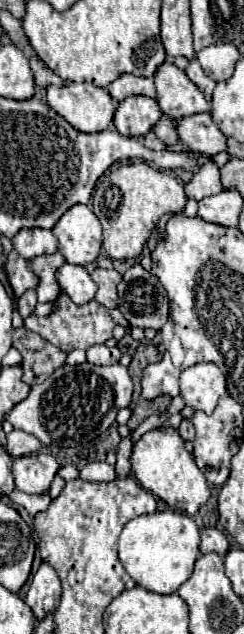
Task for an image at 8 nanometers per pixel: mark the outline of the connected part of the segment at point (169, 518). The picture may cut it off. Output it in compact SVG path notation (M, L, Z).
M153 512L145 516L137 516L125 524L119 536L119 560L123 568L129 572L129 576L145 590L157 592L157 594L173 594L177 588L191 576L193 564L199 558L199 528L195 520L183 512Z

